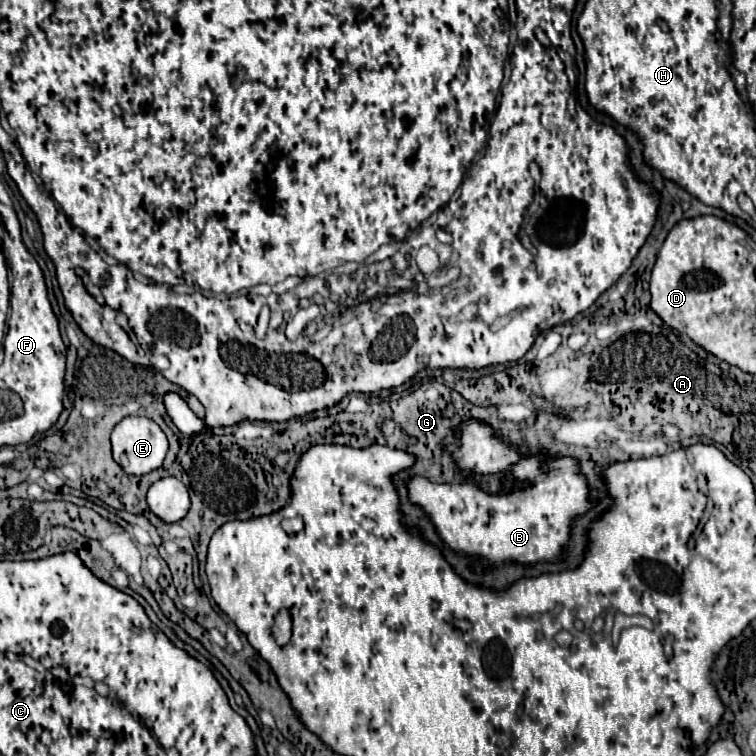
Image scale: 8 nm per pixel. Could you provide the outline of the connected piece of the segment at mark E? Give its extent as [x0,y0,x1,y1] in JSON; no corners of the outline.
[111,417,169,475]

